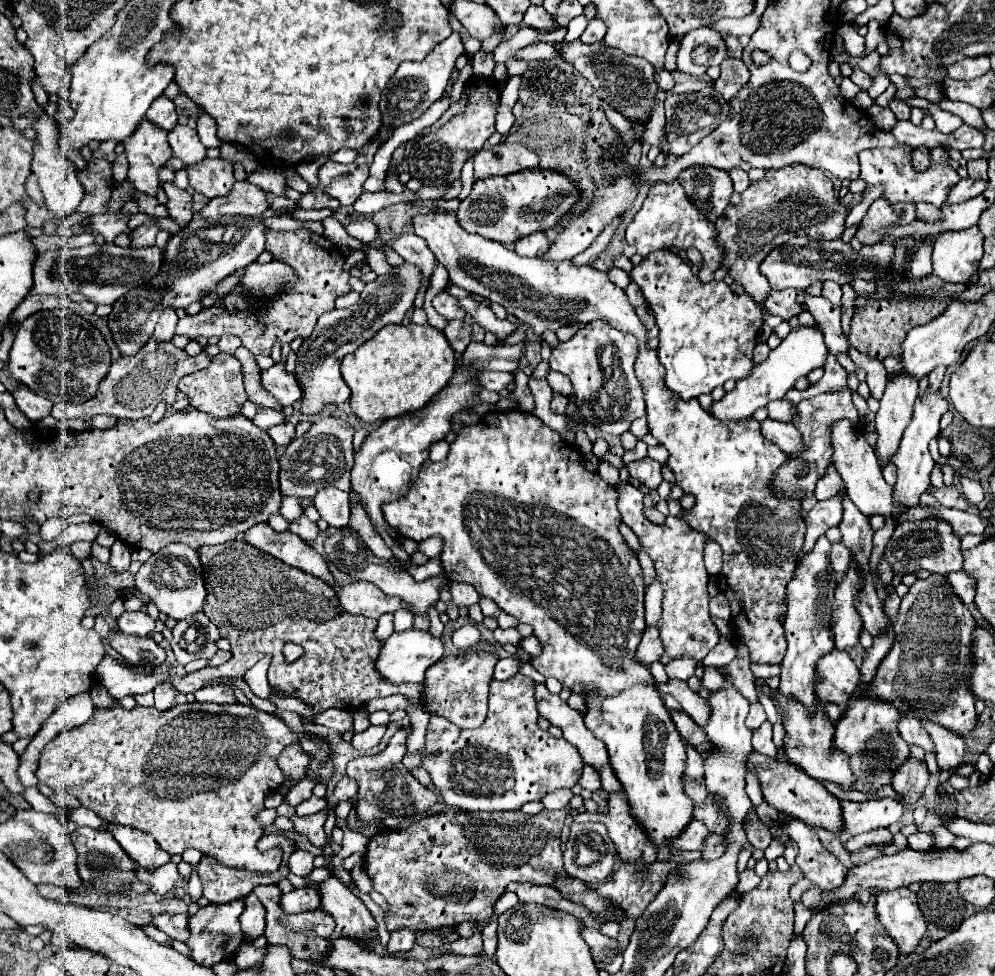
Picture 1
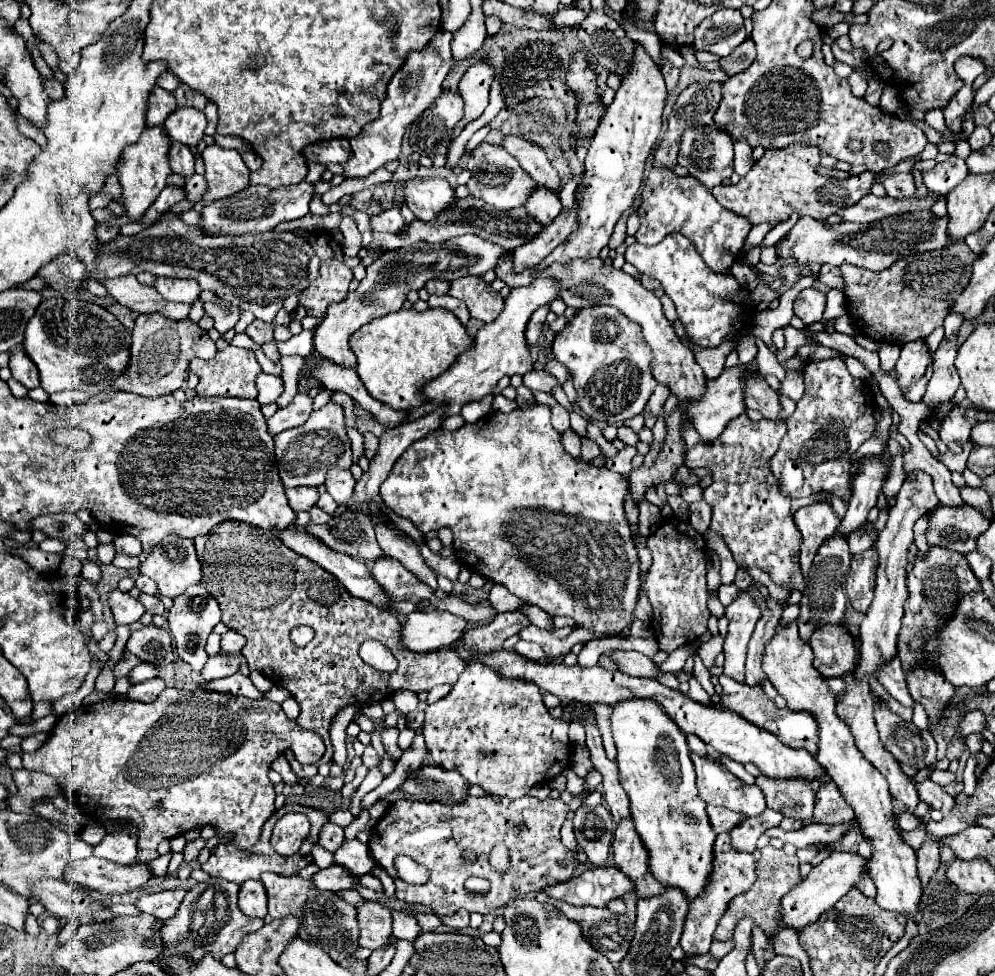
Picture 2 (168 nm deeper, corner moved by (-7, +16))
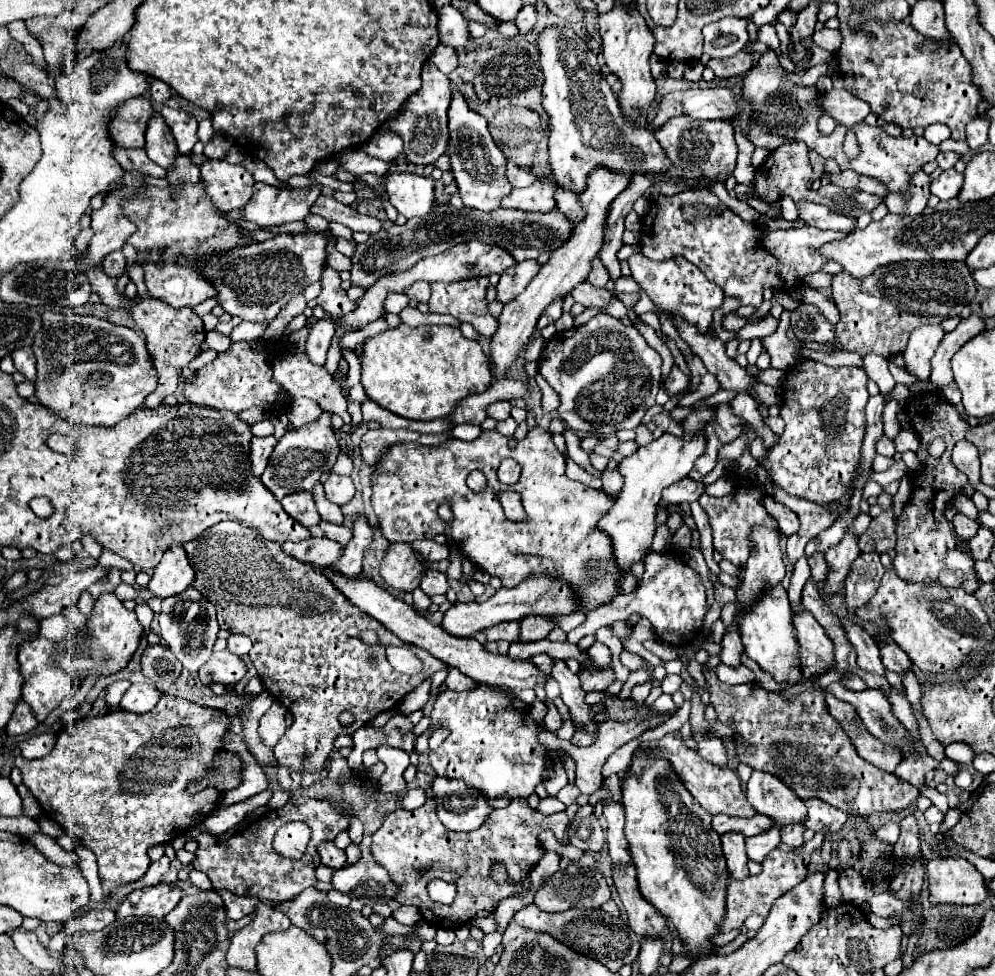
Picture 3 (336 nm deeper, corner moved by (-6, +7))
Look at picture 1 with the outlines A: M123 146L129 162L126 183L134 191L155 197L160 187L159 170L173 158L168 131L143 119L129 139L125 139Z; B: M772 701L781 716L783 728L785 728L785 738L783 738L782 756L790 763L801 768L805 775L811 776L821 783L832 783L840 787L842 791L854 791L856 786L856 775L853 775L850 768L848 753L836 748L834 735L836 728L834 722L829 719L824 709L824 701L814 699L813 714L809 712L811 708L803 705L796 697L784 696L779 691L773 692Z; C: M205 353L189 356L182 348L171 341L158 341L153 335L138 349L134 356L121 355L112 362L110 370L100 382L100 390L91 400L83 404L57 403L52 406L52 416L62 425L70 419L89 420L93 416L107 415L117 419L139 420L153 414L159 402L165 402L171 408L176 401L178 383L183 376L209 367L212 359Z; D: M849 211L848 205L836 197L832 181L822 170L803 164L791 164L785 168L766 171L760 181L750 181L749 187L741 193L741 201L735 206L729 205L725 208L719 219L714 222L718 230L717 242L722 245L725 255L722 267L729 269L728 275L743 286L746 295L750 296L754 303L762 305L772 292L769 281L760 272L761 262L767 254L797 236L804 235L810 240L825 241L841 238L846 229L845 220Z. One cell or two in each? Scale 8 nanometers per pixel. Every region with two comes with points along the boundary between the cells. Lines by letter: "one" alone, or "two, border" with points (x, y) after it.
A: one
B: one
C: one
D: one

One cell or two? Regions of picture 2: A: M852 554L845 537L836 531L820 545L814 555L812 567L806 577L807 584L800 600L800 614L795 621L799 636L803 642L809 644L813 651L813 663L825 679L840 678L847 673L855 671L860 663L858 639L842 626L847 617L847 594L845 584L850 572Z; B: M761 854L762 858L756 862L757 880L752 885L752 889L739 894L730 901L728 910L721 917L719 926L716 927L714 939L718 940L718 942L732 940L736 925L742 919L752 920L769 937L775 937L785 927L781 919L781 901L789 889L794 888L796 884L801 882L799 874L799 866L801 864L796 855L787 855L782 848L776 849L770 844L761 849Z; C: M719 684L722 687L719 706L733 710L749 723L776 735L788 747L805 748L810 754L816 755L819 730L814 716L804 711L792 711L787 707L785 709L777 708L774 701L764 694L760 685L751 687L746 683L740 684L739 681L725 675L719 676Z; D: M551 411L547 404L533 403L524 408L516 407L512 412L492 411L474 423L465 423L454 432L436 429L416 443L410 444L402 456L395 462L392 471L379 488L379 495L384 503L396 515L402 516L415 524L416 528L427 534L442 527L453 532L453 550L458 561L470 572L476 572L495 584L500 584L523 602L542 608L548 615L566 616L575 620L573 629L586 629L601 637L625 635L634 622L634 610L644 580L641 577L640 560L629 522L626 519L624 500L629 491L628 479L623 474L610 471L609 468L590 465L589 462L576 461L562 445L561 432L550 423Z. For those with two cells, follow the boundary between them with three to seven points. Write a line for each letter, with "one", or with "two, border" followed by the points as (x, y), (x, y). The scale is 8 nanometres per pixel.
A: two, border (841, 625), (832, 623), (822, 624), (811, 634), (809, 643)
B: one
C: one
D: one

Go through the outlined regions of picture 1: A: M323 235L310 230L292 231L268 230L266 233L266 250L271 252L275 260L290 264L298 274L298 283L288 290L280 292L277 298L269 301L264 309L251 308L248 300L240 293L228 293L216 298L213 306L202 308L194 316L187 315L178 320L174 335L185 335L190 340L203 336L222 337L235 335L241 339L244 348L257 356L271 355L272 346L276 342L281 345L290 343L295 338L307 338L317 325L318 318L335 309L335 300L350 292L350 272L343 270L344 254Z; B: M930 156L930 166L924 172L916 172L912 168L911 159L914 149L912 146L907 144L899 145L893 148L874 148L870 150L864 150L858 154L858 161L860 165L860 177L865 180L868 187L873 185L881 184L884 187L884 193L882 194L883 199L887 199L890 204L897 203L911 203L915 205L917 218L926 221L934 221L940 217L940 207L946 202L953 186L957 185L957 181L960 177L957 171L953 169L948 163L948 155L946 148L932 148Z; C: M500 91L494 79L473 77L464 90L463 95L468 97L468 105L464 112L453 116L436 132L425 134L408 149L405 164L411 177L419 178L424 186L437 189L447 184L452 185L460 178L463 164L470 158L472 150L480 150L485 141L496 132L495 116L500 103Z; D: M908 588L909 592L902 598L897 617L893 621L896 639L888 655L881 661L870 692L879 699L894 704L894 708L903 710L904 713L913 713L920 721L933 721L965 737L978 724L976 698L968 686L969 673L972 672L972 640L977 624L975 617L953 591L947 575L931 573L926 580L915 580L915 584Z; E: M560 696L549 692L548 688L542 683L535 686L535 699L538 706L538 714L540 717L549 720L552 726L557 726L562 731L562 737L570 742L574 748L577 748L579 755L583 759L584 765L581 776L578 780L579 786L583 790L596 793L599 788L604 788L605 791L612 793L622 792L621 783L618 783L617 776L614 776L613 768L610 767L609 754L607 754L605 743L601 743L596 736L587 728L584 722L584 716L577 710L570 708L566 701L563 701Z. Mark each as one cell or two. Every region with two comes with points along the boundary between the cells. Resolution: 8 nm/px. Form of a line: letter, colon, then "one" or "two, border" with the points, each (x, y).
A: one
B: two, border (914, 204), (918, 201), (924, 201), (939, 209)
C: one
D: one
E: two, border (584, 764), (589, 764), (597, 772), (602, 786)

